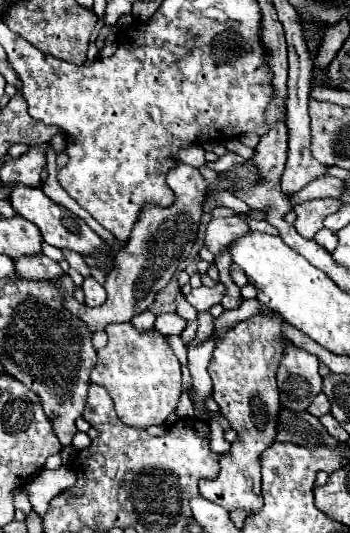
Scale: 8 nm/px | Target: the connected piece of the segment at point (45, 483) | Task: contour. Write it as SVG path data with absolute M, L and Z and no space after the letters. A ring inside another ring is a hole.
M42 466L30 480L30 486L28 486L28 498L30 498L30 504L34 508L34 512L38 516L44 516L46 514L46 508L48 508L48 502L64 492L66 488L74 486L76 482L76 474L72 468L68 466L60 466L56 470L50 470L46 466Z

